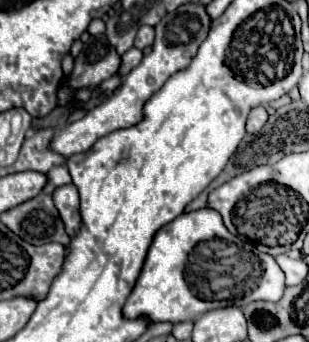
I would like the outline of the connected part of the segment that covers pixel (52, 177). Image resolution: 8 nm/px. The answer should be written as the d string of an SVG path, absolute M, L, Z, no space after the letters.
M57 165L57 167L53 167L53 169L47 171L47 185L43 187L43 191L45 193L53 193L57 187L67 185L67 183L71 183L69 171L63 165Z

